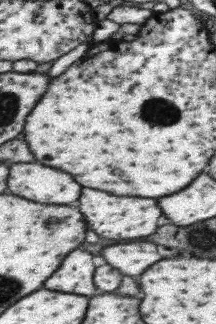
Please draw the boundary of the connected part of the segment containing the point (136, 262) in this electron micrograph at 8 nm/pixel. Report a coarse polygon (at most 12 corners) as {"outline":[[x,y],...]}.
{"outline":[[153,242],[109,246],[109,264],[139,276],[163,260]]}

